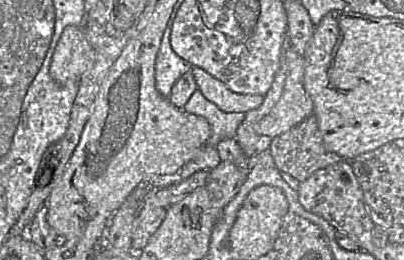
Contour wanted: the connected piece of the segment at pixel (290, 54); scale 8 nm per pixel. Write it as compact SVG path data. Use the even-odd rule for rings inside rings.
M288 43L285 52L286 78L282 94L270 111L256 124L259 137L271 139L285 133L313 114L313 101L304 89L304 56L297 54Z

